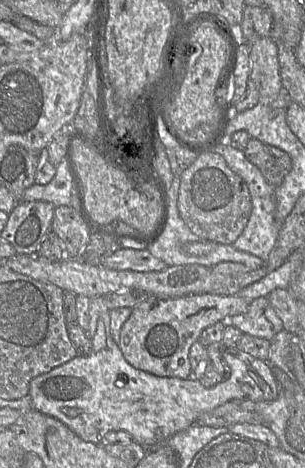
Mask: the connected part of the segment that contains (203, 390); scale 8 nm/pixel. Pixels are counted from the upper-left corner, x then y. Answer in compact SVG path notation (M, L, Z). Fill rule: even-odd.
M104 296L90 298L88 337L91 342L91 352L88 356L76 356L48 373L31 380L28 398L32 408L44 415L53 417L65 424L85 442L103 445L111 434L124 431L131 435L133 441L153 448L166 444L176 433L195 424L197 417L226 402L239 399L250 399L254 402L271 401L279 395L279 384L272 367L266 361L257 359L239 348L226 348L223 360L230 368L231 376L214 387L207 388L195 378L159 377L131 366L124 358L119 346L114 342L110 330L110 309L105 304ZM258 378L264 380L271 388L267 394L260 388Z

